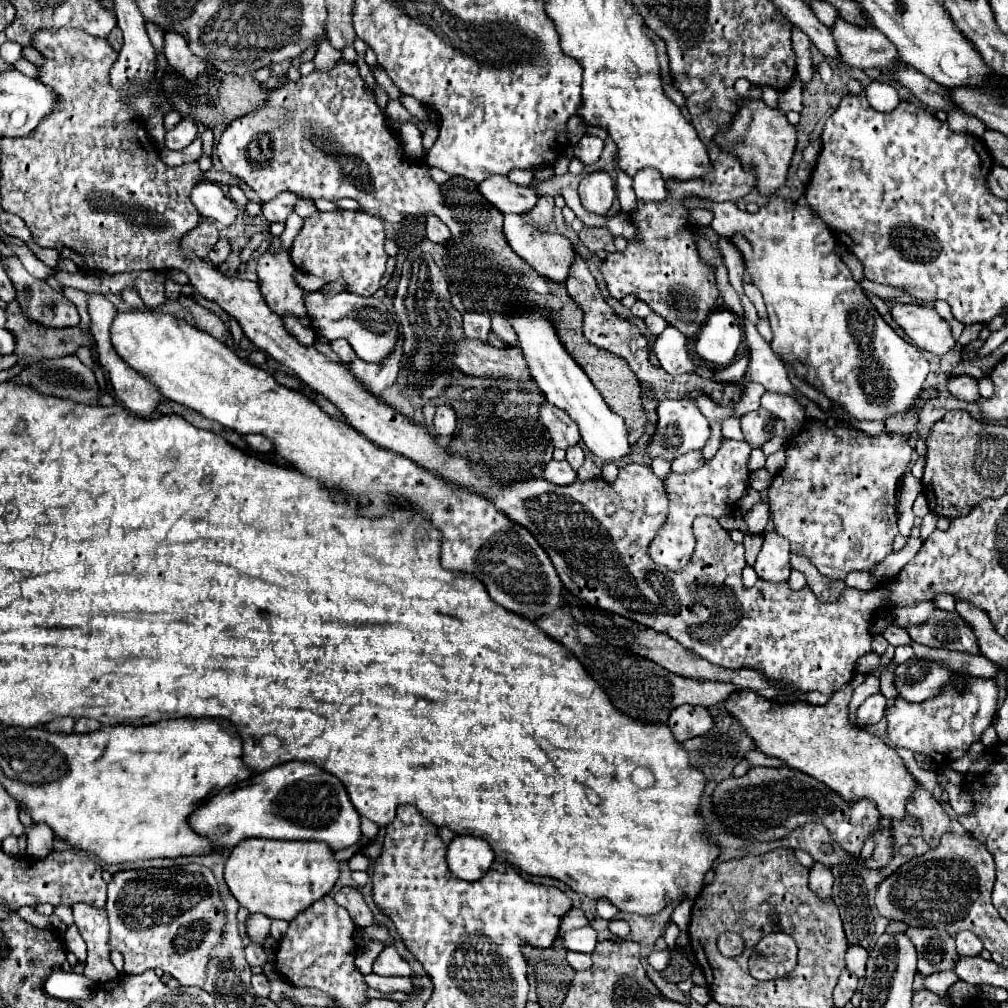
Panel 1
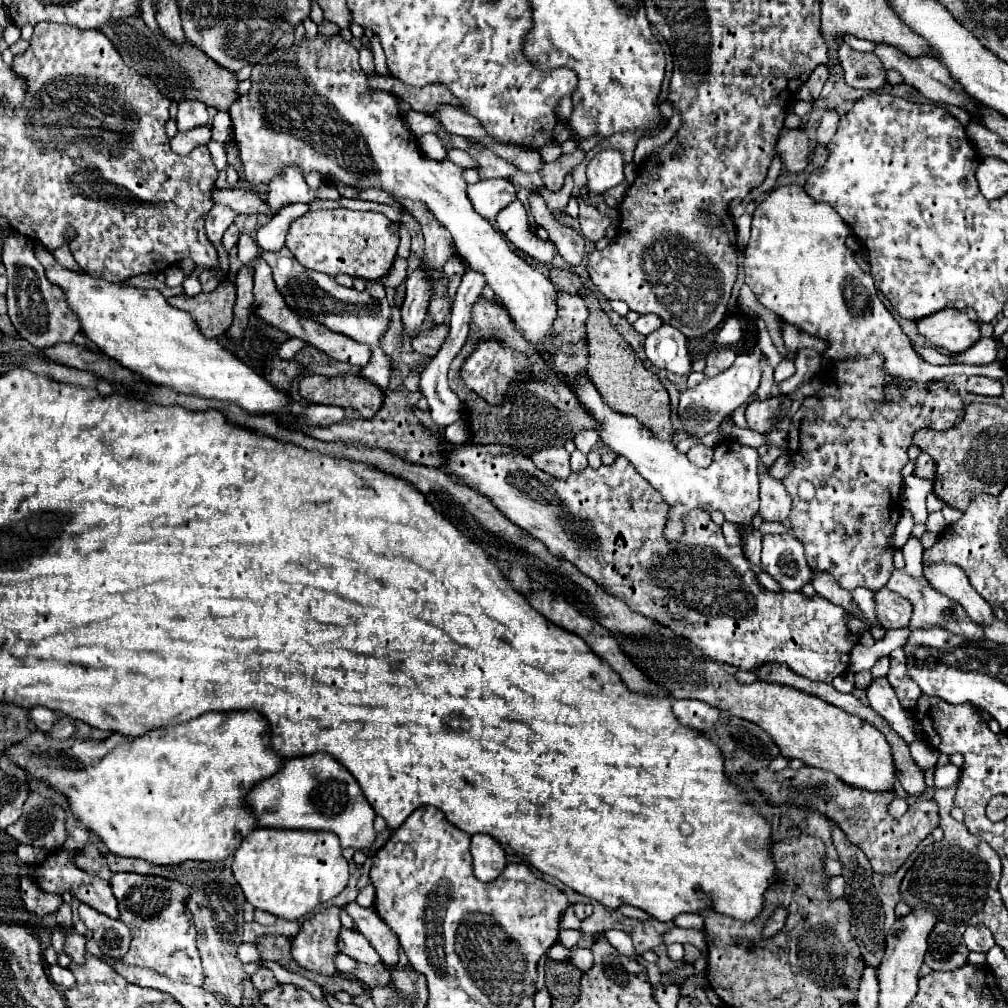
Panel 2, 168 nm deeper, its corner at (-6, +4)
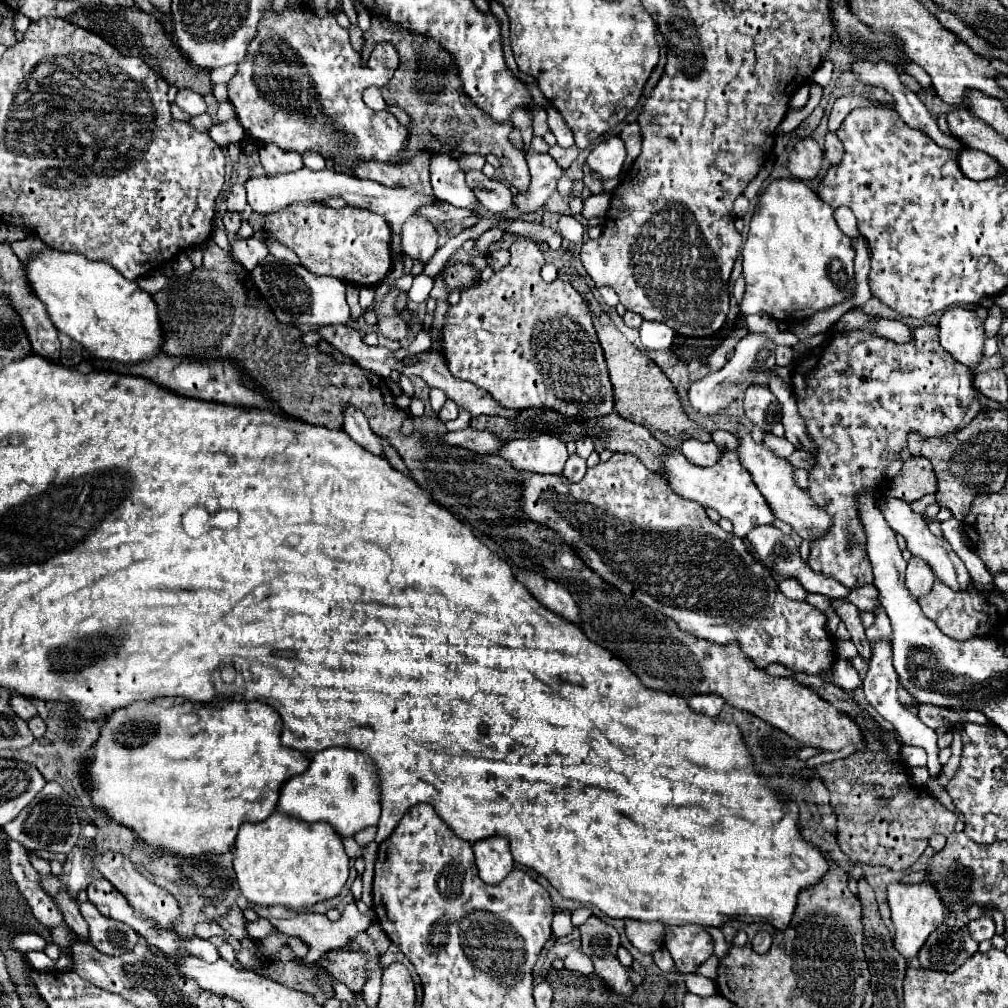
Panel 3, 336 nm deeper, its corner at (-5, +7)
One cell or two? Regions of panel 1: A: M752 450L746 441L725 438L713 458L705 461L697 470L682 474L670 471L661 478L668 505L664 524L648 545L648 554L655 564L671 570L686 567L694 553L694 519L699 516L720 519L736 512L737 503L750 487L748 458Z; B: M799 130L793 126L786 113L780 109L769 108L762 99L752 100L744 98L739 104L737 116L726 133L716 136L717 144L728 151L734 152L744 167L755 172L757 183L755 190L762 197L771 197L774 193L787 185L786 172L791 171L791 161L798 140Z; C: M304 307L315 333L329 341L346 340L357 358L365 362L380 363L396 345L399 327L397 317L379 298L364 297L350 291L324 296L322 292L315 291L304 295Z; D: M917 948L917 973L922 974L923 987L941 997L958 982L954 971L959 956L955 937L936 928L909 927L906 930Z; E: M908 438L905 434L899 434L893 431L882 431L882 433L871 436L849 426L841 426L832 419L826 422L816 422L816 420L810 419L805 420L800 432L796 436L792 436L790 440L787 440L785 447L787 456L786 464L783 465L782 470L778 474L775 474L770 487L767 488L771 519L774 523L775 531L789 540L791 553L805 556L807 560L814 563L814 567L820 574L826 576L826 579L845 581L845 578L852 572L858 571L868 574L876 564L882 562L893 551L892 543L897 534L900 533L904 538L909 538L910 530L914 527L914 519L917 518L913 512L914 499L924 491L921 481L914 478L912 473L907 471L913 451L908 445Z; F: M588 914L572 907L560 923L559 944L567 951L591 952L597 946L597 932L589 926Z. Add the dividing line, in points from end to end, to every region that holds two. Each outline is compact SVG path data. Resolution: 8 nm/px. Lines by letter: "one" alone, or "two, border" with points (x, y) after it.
A: one
B: one
C: one
D: two, border (953, 969), (940, 970), (924, 976)
E: two, border (906, 470), (901, 475), (896, 488), (896, 523), (899, 532)
F: two, border (587, 925), (573, 929), (560, 932)

